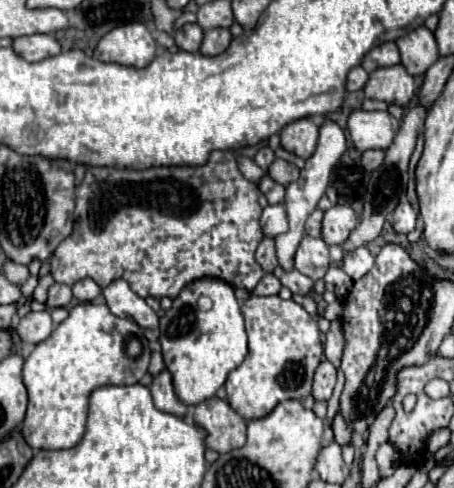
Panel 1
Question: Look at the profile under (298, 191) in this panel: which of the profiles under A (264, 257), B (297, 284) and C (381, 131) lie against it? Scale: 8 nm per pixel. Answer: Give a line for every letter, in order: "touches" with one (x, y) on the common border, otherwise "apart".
A: touches (276, 251)
B: touches (283, 268)
C: touches (347, 137)

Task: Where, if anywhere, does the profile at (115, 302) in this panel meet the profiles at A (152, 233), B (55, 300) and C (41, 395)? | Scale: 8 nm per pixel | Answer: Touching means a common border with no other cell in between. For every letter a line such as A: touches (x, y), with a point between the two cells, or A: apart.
A: touches (129, 286)
B: apart
C: touches (124, 317)

